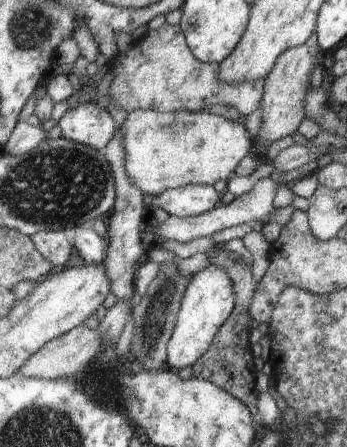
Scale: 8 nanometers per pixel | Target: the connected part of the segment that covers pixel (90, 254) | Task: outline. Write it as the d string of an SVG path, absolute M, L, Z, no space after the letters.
M90 226L73 228L77 252L89 266L99 266L106 259L108 239L101 237Z

